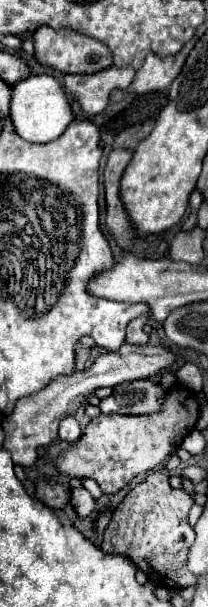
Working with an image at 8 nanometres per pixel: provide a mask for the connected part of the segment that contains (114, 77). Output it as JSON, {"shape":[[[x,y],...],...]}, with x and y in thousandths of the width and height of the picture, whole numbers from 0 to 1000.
{"shape":[[[538,109],[500,119],[462,122],[327,122],[308,129],[308,142],[356,161],[385,165],[394,181],[413,188],[471,188],[529,171],[529,158],[548,148],[606,148],[644,132],[654,115],[615,109]]]}

